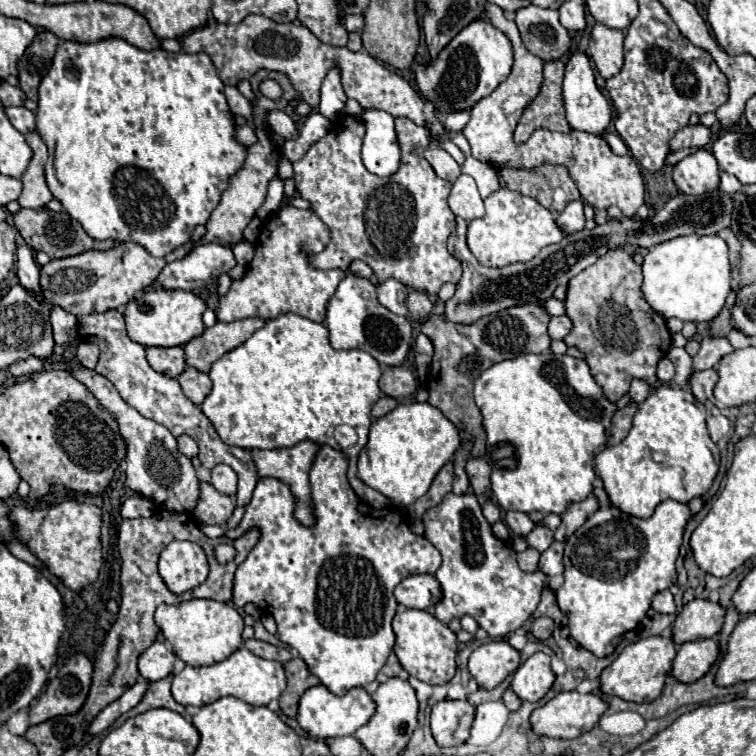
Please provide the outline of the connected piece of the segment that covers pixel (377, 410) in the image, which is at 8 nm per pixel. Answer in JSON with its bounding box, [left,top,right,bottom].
[372,395,398,419]

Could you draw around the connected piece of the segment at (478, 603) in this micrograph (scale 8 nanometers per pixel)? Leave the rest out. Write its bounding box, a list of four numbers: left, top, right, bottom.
[422,493,544,637]

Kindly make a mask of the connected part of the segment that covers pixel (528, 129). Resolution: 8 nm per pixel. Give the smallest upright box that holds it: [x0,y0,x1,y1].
[514,61,570,143]

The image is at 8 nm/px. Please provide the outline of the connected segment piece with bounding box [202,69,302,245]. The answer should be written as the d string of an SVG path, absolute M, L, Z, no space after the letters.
M258 71L256 75L250 77L250 85L252 89L266 77L272 77L276 79L282 89L284 89L284 97L280 101L272 101L272 99L266 99L264 95L256 95L256 101L252 103L252 125L254 125L254 131L256 131L256 137L258 141L254 145L248 147L246 151L246 159L242 163L242 167L228 179L228 187L226 191L222 193L222 199L218 203L218 207L212 211L210 219L206 221L206 235L202 237L202 241L208 241L208 243L218 243L218 245L236 245L240 243L244 237L242 237L242 231L244 227L250 223L250 219L256 215L256 211L260 209L260 205L264 203L266 199L266 189L268 189L268 183L274 179L274 175L278 173L278 162L282 155L280 148L272 141L270 137L270 129L268 129L268 121L266 121L266 113L272 111L272 109L280 109L284 111L292 101L294 103L300 103L300 93L292 87L292 83L288 81L288 77L284 73L278 73L278 71Z

